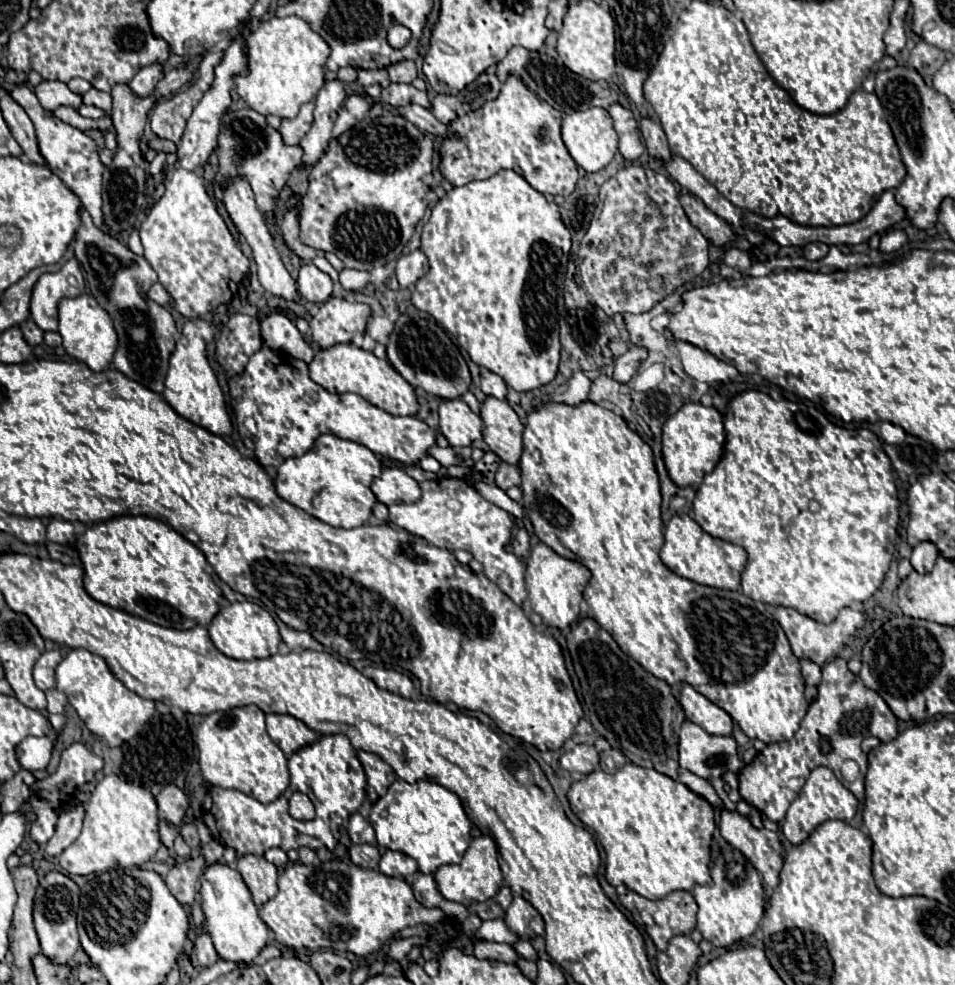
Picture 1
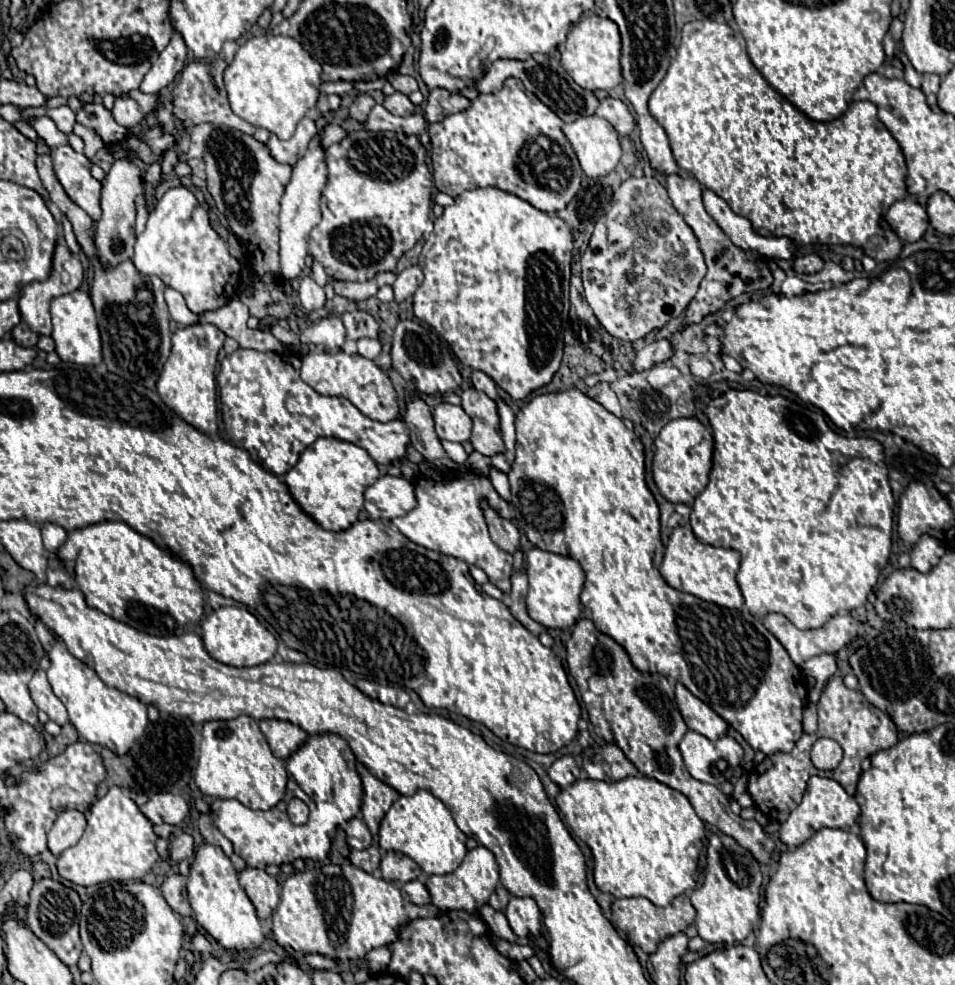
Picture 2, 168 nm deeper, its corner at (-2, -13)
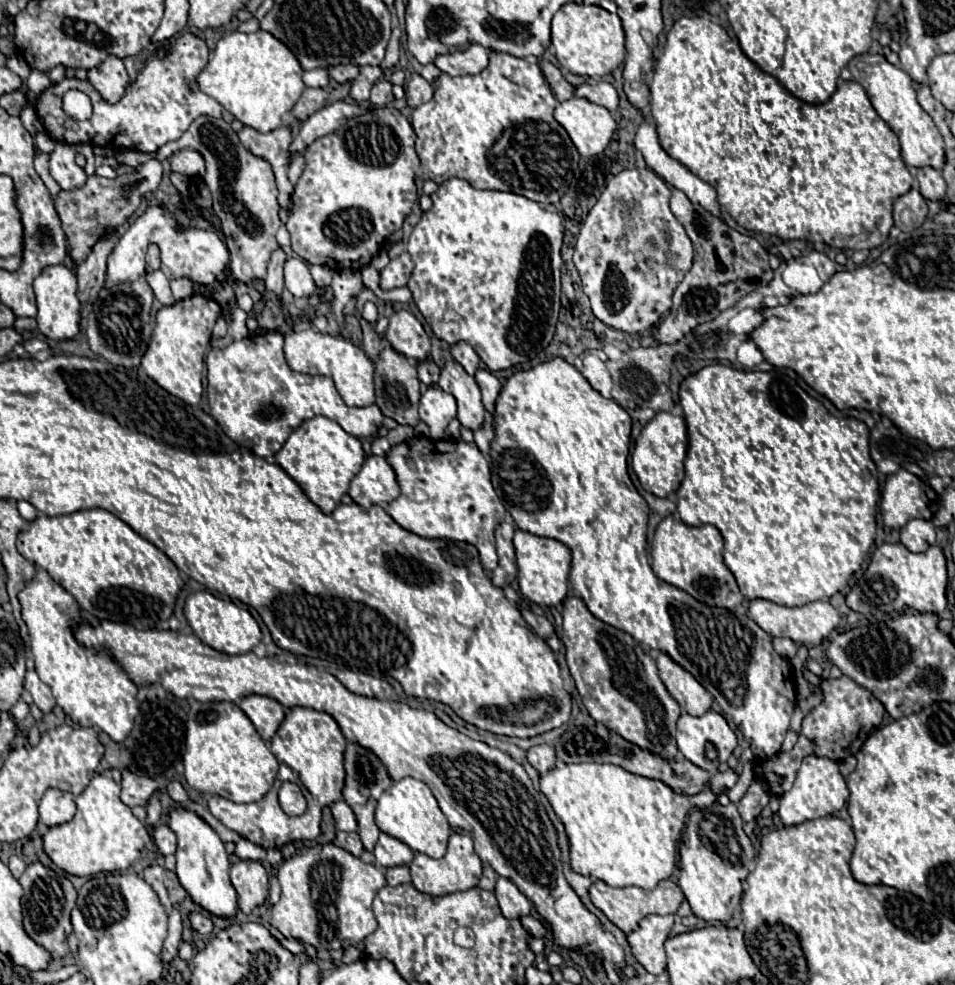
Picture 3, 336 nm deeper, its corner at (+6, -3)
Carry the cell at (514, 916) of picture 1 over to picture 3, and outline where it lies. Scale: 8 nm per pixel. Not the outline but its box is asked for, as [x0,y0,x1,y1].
[494,877,532,919]

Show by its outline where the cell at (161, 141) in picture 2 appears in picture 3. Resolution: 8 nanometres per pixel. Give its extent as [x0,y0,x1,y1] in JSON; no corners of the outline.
[36,33,234,153]

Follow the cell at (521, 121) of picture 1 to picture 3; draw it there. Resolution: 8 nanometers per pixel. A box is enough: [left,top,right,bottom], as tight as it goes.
[412,53,580,205]

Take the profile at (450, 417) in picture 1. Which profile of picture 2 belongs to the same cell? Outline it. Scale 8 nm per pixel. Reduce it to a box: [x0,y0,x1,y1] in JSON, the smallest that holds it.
[432,401,472,443]

